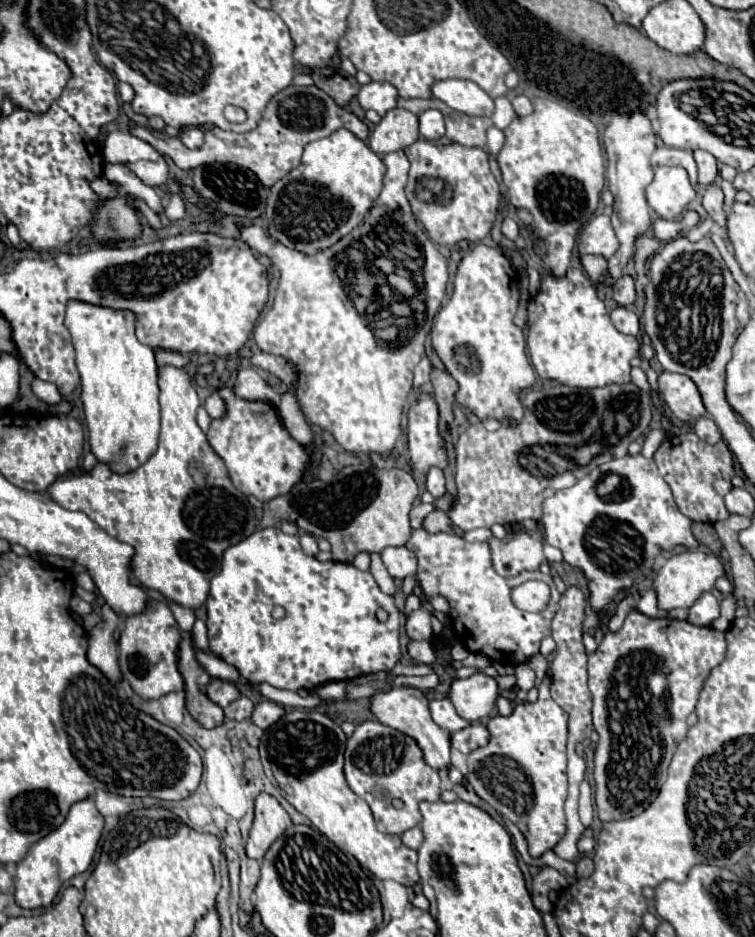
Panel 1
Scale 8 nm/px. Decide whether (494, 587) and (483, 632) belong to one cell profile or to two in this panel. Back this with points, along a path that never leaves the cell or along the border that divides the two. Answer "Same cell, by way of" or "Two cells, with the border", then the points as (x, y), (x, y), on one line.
Same cell, by way of (481, 610)

